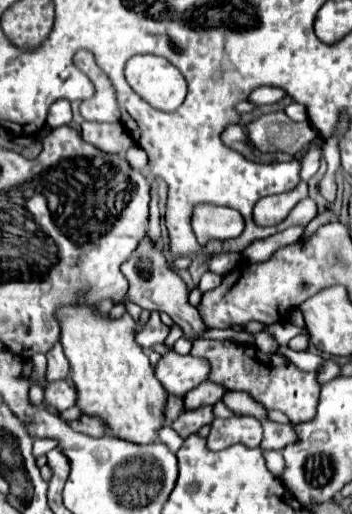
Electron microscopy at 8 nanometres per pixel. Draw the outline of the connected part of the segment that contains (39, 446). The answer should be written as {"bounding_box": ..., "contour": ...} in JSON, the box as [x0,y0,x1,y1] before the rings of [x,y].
{"bounding_box":[33,440,57,458],"contour":[[[35,440],[33,442],[33,456],[39,458],[39,456],[45,456],[49,450],[53,450],[57,444],[55,440]]]}

